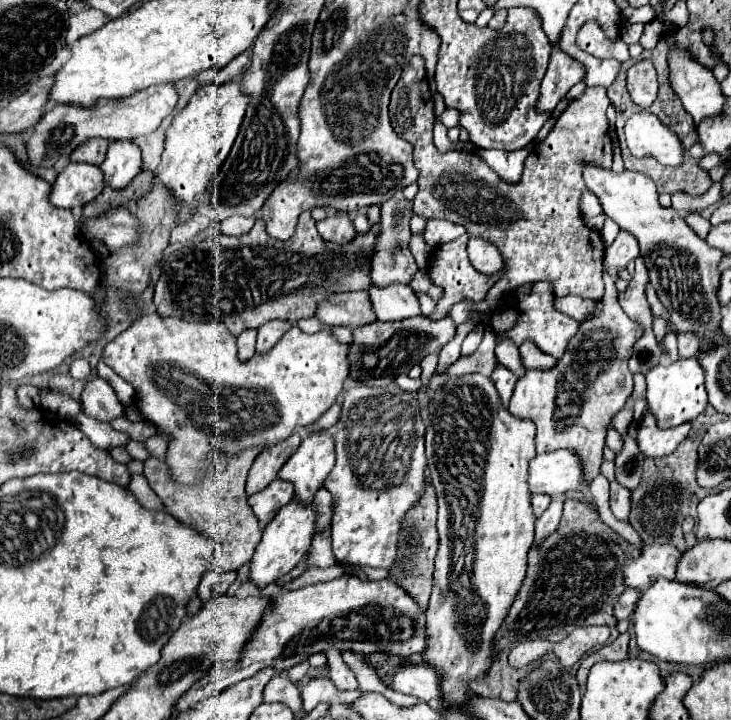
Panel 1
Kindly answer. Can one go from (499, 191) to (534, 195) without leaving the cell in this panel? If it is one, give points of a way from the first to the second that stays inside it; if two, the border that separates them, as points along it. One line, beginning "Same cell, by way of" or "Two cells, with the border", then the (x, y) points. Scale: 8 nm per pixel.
Same cell, by way of (517, 190)

